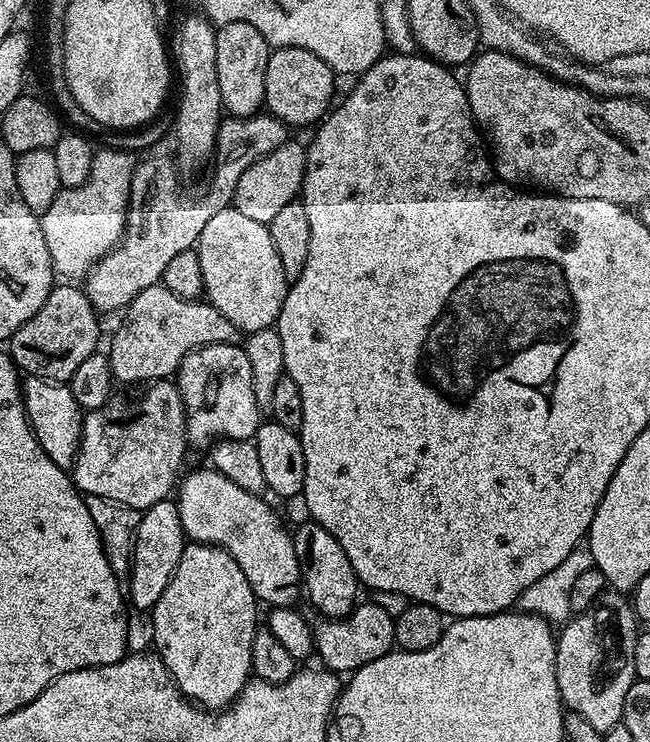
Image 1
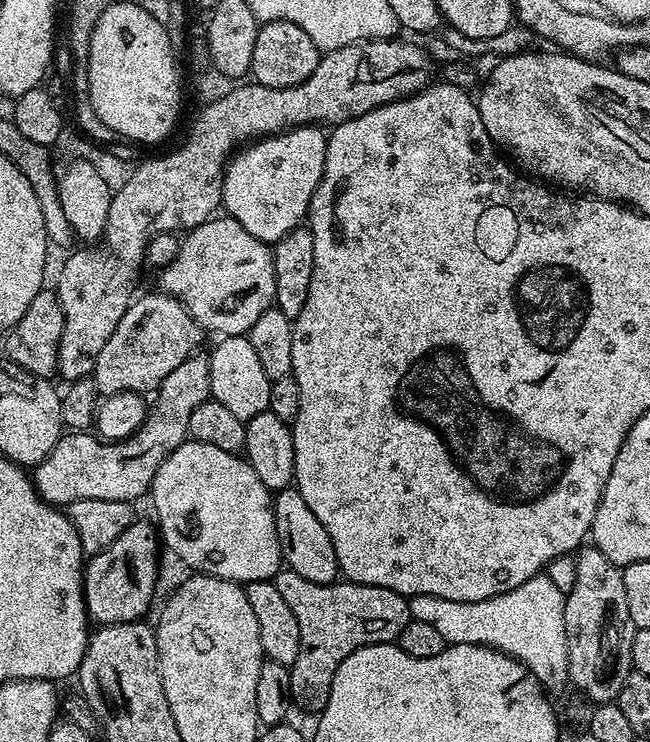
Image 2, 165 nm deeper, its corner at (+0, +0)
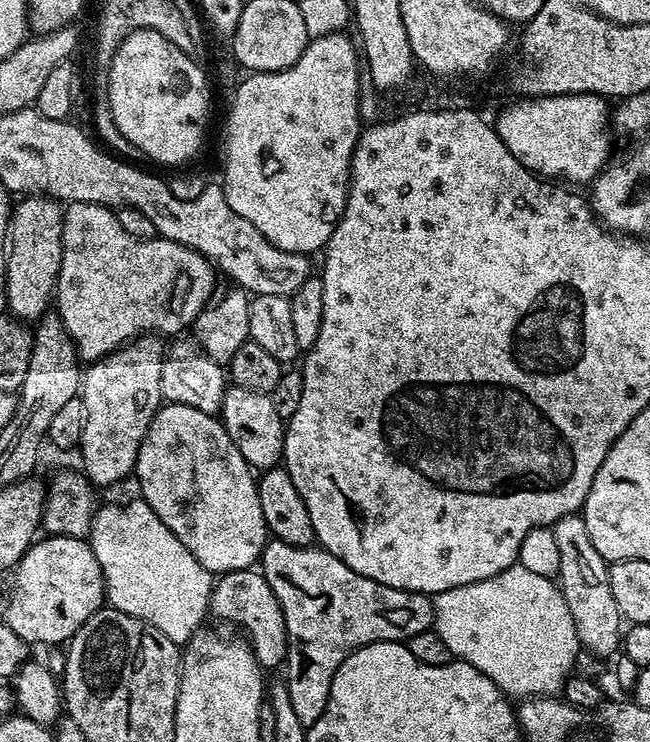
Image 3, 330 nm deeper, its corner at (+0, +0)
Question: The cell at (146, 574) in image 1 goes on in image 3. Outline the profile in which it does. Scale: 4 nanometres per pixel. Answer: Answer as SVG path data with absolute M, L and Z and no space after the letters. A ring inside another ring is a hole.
M45 535L37 539L24 551L10 579L2 622L30 646L67 645L72 635L106 604L102 567L89 541L78 536Z

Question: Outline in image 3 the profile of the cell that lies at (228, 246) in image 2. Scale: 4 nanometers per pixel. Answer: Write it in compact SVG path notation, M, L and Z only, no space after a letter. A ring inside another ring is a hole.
M74 202L64 208L62 246L64 253L56 279L54 308L81 361L101 360L137 336L159 334L164 338L175 337L183 333L180 331L187 324L188 327L195 325L200 312L213 299L212 287L218 277L213 261L173 240L139 240L126 234L118 222L116 212L103 204Z

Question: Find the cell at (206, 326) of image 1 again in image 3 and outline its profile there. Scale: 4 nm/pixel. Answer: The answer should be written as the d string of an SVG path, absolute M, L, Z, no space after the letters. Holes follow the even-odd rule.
M159 335L137 336L129 344L124 344L101 360L89 363L82 376L78 393L79 399L86 402L86 430L82 430L78 455L84 465L82 471L88 481L97 489L103 490L111 484L120 484L131 477L136 470L136 459L140 444L144 441L146 430L154 414L162 407L162 362L166 355L166 344Z

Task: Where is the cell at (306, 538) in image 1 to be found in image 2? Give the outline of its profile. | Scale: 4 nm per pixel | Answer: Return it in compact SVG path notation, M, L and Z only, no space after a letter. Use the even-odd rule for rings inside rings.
M294 486L279 489L272 502L274 526L280 539L280 554L283 563L294 574L302 574L310 582L319 584L335 584L341 575L338 566L338 554L334 554L334 542L330 542L330 534L326 534L326 526L318 522L314 510L306 506L306 498Z

